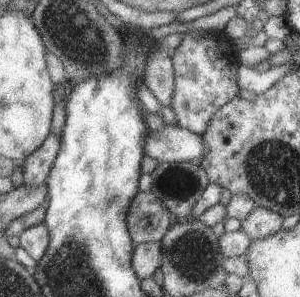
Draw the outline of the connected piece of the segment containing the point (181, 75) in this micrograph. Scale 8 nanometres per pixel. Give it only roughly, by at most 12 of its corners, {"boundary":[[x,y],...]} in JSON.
{"boundary":[[190,30],[175,51],[177,124],[203,136],[241,95],[236,44]]}

